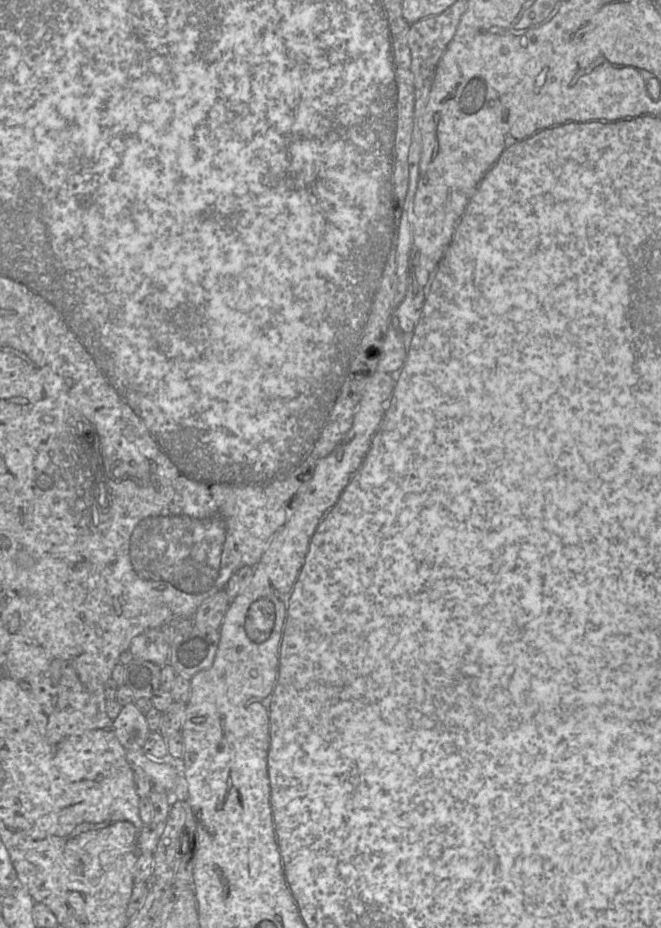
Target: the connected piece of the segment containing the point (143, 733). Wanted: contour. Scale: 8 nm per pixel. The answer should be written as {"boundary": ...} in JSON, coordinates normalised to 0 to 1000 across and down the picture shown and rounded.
{"boundary":[[[201,758],[185,762],[177,774],[171,776],[171,784],[189,809],[215,807],[227,790],[219,770]]]}

